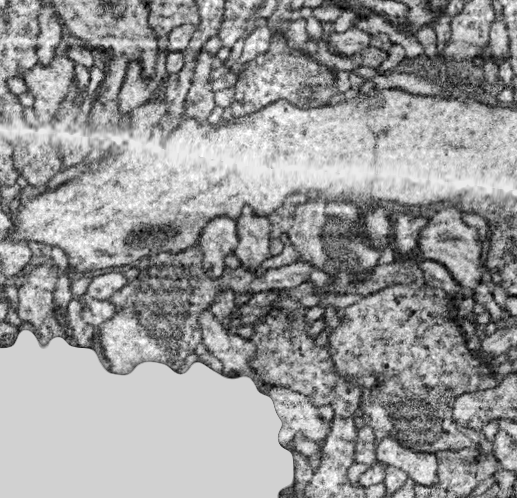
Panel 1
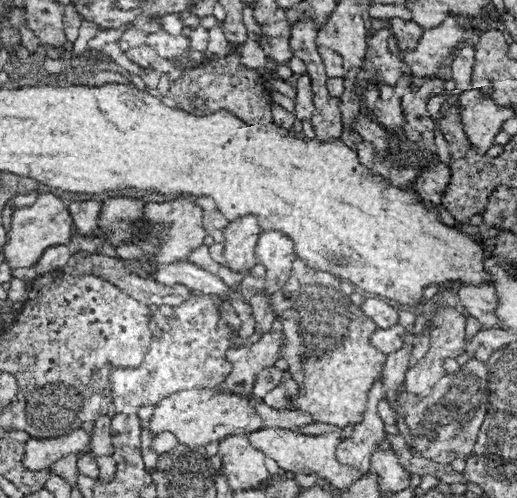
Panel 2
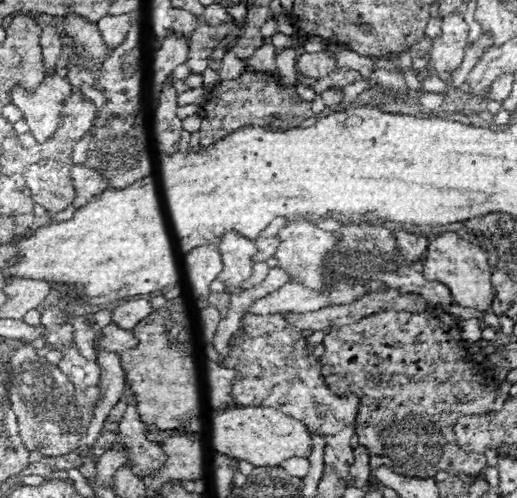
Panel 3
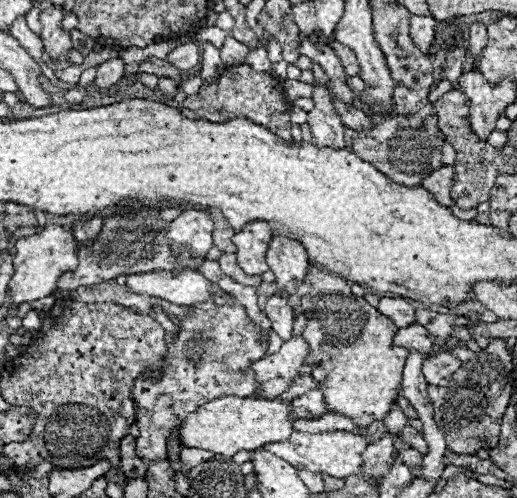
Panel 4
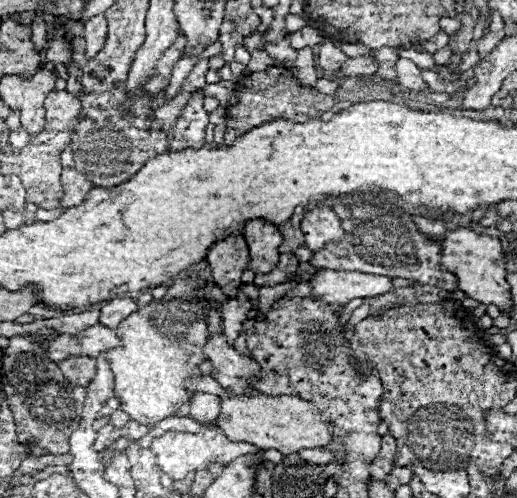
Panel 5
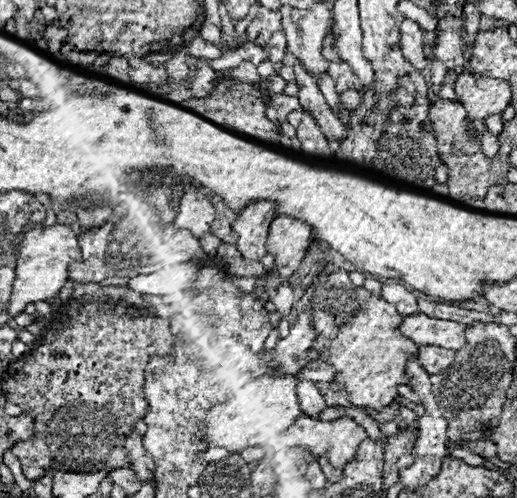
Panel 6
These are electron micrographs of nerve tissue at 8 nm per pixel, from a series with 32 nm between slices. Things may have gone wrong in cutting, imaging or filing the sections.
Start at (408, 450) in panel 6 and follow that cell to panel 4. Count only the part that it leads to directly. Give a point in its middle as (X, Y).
(397, 480)

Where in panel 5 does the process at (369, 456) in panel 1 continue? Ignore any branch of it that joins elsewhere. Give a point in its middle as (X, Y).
(382, 464)

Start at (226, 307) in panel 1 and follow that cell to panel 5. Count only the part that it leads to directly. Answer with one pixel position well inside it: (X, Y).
(238, 309)

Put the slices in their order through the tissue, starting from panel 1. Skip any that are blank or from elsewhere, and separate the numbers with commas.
1, 2, 3, 4, 5, 6

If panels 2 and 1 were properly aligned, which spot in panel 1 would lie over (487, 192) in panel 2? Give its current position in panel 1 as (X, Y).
(15, 148)

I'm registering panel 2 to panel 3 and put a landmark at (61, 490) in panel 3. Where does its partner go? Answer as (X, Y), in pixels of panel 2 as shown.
(429, 496)

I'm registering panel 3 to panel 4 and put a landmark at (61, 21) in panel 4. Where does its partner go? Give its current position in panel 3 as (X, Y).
(443, 31)

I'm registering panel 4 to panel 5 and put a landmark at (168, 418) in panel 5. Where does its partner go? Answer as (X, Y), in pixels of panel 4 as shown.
(348, 418)

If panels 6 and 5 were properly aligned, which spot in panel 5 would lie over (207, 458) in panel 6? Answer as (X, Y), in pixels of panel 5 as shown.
(315, 458)

